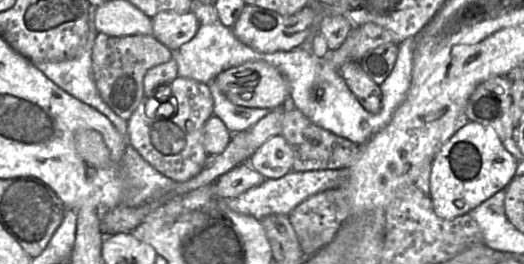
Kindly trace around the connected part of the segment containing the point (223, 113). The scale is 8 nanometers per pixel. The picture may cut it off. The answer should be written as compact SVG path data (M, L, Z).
M214 81L207 85L213 98L213 115L219 117L232 134L249 130L272 111L268 108L249 108L235 105L227 99Z

